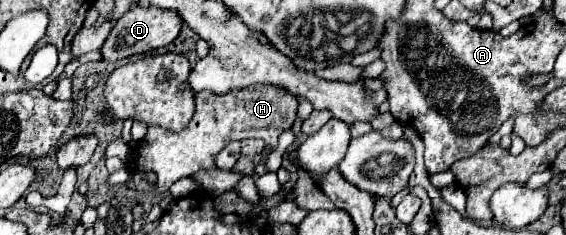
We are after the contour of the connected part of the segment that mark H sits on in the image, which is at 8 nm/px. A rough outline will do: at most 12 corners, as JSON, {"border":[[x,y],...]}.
{"border":[[273,85],[195,93],[183,131],[155,125],[133,153],[133,189],[217,169],[231,141],[279,135],[299,99]]}

